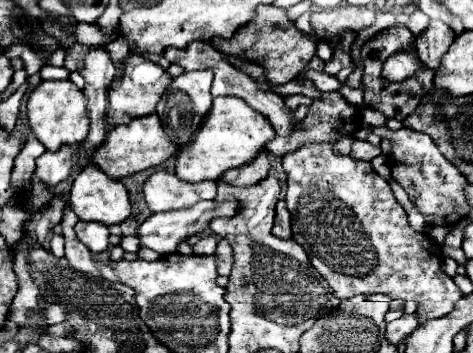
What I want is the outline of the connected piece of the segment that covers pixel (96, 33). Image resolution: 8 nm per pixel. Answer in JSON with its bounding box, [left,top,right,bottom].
[74,24,106,46]

